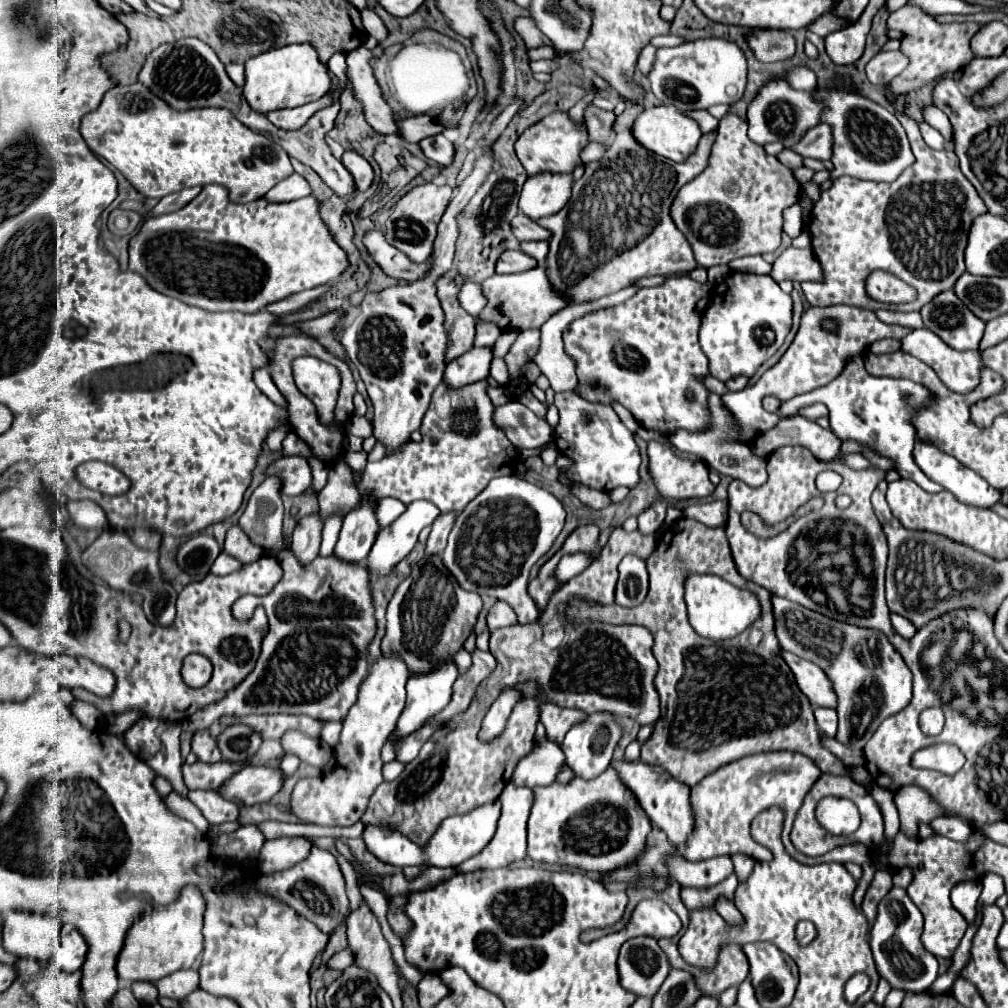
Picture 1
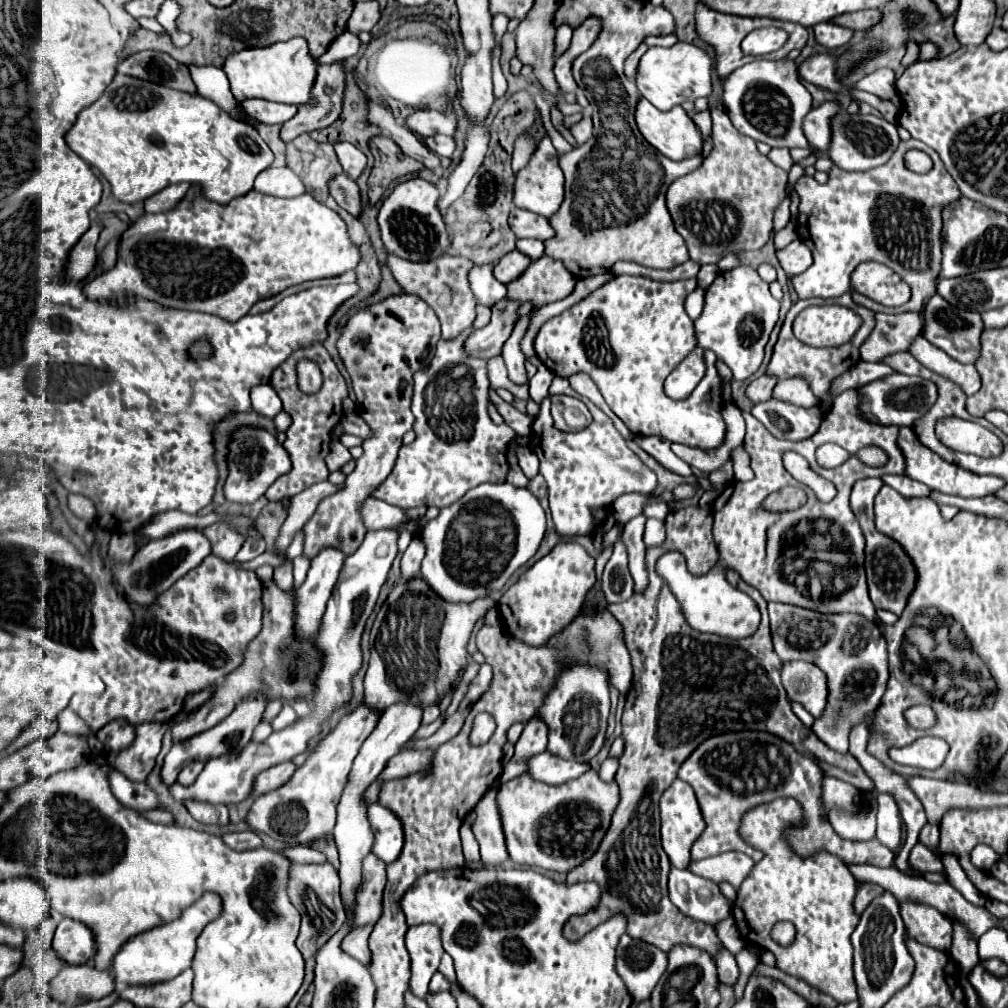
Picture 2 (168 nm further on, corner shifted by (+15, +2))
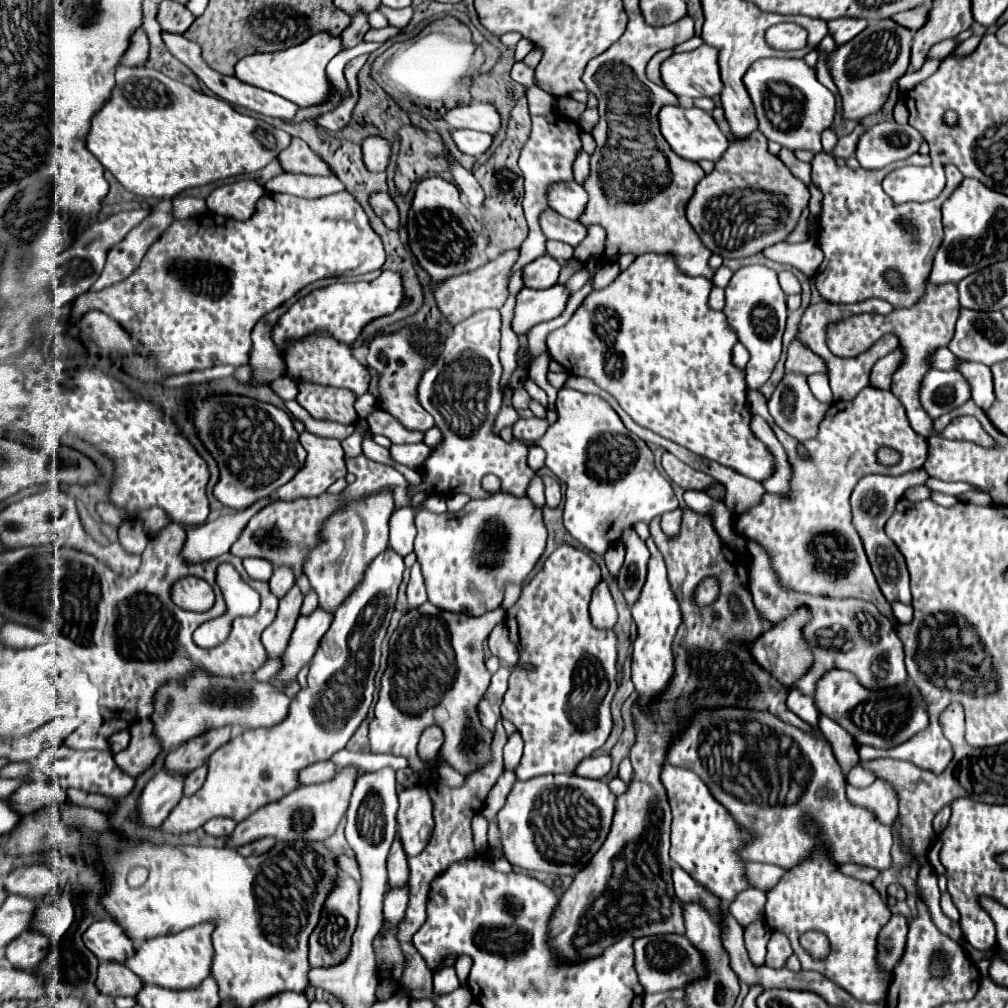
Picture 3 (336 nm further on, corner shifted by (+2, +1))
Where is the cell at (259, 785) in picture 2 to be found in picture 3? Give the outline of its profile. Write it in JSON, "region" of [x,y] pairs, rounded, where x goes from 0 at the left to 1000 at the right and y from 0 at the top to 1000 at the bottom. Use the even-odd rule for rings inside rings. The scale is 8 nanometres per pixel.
{"region":[[[328,755],[311,757],[311,759],[303,761],[301,765],[297,765],[297,779],[309,779],[309,777],[318,777],[322,773],[328,773],[332,763],[334,763],[334,759],[330,759]]]}

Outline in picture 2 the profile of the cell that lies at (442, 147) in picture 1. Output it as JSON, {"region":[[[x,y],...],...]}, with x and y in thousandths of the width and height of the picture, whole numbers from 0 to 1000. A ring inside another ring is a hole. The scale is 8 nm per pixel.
{"region":[[[433,133],[421,139],[423,145],[427,149],[431,149],[435,155],[448,155],[448,151],[452,149],[452,141],[448,135],[440,135],[440,133]]]}

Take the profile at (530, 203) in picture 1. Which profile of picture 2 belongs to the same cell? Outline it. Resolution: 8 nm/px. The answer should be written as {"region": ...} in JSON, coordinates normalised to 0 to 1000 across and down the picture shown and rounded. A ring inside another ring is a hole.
{"region":[[[540,133],[540,139],[536,139],[534,149],[530,151],[524,165],[512,173],[510,202],[514,206],[520,206],[520,208],[526,208],[530,212],[546,216],[556,206],[558,198],[560,198],[560,175],[558,175],[558,169],[554,165],[554,155],[552,155],[552,149],[546,141],[546,135]]]}

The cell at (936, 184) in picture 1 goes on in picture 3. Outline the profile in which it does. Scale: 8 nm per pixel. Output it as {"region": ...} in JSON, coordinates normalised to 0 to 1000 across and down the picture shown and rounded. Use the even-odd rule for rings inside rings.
{"region":[[[811,152],[807,156],[805,180],[816,191],[813,213],[813,245],[818,251],[818,259],[809,273],[809,285],[818,299],[850,301],[864,295],[874,295],[888,307],[894,307],[906,305],[918,293],[928,251],[936,241],[934,203],[945,193],[957,176],[949,166],[938,164],[939,186],[930,197],[890,203],[874,188],[874,180],[880,172],[898,164],[924,164],[924,156],[906,152],[902,158],[884,162],[882,166],[870,170],[846,170],[840,164],[830,166],[828,158],[820,152]],[[880,267],[894,269],[900,289],[884,287],[876,279],[876,269]]]}

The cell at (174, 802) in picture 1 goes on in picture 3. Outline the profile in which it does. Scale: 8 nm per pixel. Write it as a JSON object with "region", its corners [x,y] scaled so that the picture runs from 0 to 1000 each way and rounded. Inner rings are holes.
{"region":[[[49,741],[39,751],[35,751],[35,761],[41,767],[45,767],[49,773],[53,773],[61,783],[74,781],[74,783],[102,787],[106,791],[116,793],[116,791],[128,789],[134,781],[134,773],[116,761],[116,757],[112,755],[112,749],[108,745],[78,745],[78,743],[70,743],[70,741],[63,741],[63,743]]]}

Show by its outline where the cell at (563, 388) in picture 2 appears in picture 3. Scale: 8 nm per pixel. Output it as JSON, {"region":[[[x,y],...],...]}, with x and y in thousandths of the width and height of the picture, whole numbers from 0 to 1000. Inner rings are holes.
{"region":[[[559,384],[553,392],[553,418],[543,426],[543,430],[531,438],[543,449],[541,461],[561,479],[561,525],[584,547],[598,551],[614,533],[620,523],[628,523],[632,517],[646,517],[658,509],[670,507],[674,497],[668,489],[666,479],[656,473],[648,459],[648,449],[640,438],[628,432],[614,412],[600,400],[600,396],[584,390],[574,390],[570,386]]]}

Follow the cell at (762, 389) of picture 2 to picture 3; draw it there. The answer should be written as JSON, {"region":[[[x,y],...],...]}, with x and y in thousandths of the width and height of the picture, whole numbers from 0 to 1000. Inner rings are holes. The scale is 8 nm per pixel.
{"region":[[[791,336],[785,338],[783,342],[783,352],[779,358],[779,370],[795,370],[795,372],[805,372],[807,368],[818,368],[818,360],[811,356],[801,344],[795,344]]]}

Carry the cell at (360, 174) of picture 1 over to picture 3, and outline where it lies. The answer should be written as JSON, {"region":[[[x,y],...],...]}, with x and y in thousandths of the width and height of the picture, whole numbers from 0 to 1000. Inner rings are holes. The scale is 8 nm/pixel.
{"region":[[[364,136],[360,142],[360,162],[366,170],[382,170],[386,156],[388,156],[388,144],[386,140],[378,136]]]}

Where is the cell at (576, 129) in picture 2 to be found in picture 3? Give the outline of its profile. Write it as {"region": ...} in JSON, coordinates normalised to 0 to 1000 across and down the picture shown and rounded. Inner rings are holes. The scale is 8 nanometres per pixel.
{"region":[[[582,108],[582,110],[576,114],[576,118],[574,118],[574,126],[576,126],[580,132],[586,132],[588,126],[592,124],[592,120],[594,120],[592,108]]]}

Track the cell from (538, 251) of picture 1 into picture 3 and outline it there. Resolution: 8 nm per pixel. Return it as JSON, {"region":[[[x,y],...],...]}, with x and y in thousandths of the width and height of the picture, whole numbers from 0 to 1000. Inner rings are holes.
{"region":[[[543,239],[543,253],[553,257],[555,261],[559,261],[559,259],[564,259],[568,255],[568,245],[555,241],[555,239]]]}

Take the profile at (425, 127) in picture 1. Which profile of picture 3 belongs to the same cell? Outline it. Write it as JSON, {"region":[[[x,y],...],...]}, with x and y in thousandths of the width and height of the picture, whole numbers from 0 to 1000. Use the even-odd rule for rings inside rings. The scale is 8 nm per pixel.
{"region":[[[469,102],[469,104],[451,106],[439,118],[449,128],[469,128],[469,130],[479,130],[487,134],[491,134],[497,126],[495,112],[485,102]]]}

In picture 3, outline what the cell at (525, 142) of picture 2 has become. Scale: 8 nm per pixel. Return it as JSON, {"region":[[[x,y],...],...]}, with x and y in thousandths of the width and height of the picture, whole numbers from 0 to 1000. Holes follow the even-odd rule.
{"region":[[[529,116],[529,130],[525,140],[521,142],[521,146],[517,148],[517,156],[515,156],[515,166],[519,170],[521,176],[521,195],[519,195],[519,207],[521,207],[521,215],[523,215],[523,223],[525,223],[525,235],[521,237],[521,241],[515,247],[515,257],[511,259],[511,263],[507,265],[505,275],[517,267],[521,261],[541,253],[541,233],[537,231],[537,227],[533,225],[533,213],[543,207],[543,197],[541,197],[541,189],[543,184],[553,182],[553,180],[564,180],[568,178],[568,170],[566,164],[570,160],[572,150],[576,148],[576,140],[574,140],[574,126],[570,122],[564,122],[563,116]]]}

